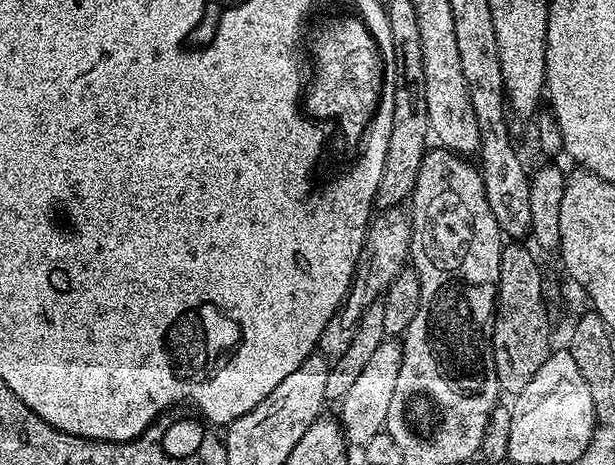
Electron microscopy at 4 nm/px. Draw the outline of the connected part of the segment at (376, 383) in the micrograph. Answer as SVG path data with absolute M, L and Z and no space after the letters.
M386 338L383 344L375 348L370 363L359 372L359 377L351 384L351 390L342 398L339 409L339 421L345 433L346 441L353 447L363 448L370 442L372 436L384 431L388 407L391 404L392 393L395 392L396 378L402 363L401 342Z

